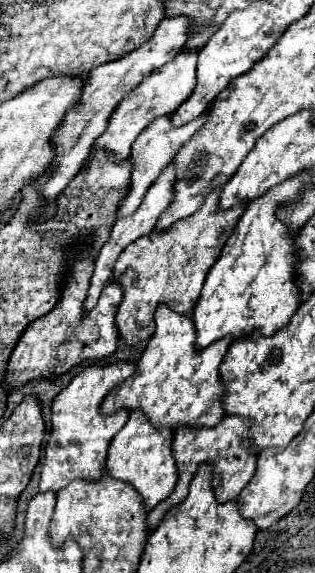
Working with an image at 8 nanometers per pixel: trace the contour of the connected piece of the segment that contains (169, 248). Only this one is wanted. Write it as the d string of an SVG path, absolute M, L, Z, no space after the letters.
M221 185L207 193L201 209L197 209L191 217L173 223L165 231L151 231L149 235L139 237L119 255L113 279L123 285L125 297L117 311L117 327L129 345L135 345L153 335L153 315L159 303L169 305L177 313L193 311L207 271L219 259L223 243L247 207L247 201L239 201L239 205L233 205L231 209L221 209L219 195Z

